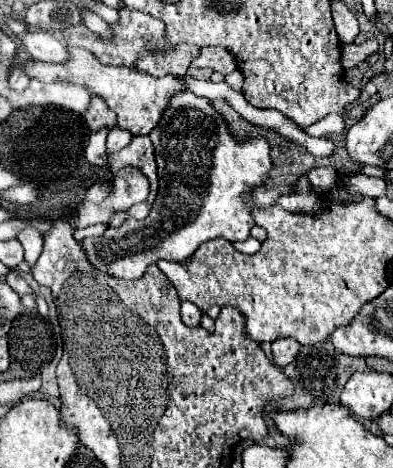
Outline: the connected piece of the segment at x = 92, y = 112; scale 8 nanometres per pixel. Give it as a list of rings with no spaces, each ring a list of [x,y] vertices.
[[[91,94],[91,102],[89,102],[89,108],[83,112],[83,118],[91,130],[99,126],[109,126],[109,128],[115,126],[115,114],[109,110],[105,100],[95,94]]]

